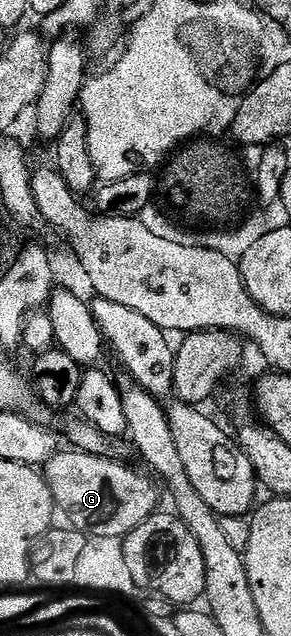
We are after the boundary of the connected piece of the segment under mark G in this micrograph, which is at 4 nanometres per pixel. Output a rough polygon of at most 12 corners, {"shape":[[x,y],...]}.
{"shape":[[59,449],[54,506],[83,535],[123,540],[158,487],[114,457]]}

